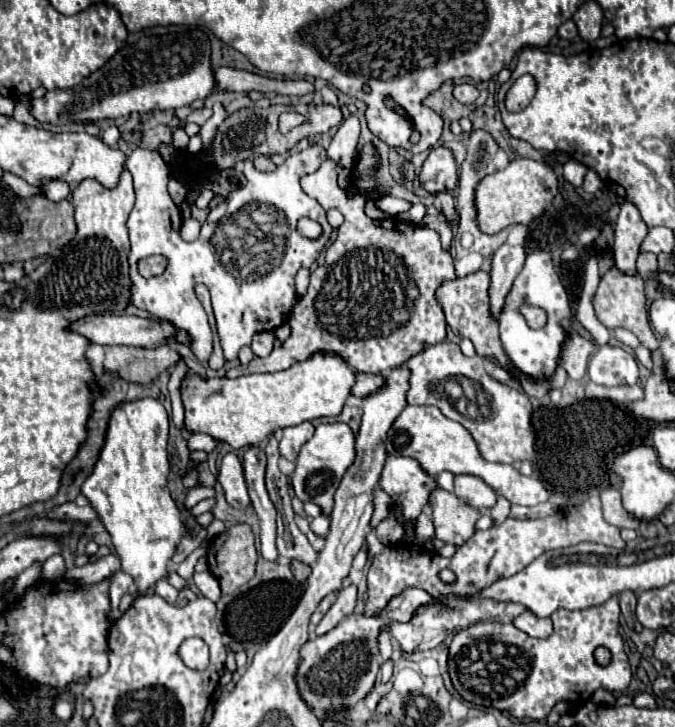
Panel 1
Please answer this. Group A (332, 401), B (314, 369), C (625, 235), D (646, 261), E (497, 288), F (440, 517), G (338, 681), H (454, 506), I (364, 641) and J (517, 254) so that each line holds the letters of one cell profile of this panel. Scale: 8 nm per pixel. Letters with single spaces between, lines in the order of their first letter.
A B
C
D
E J
F H
G I

